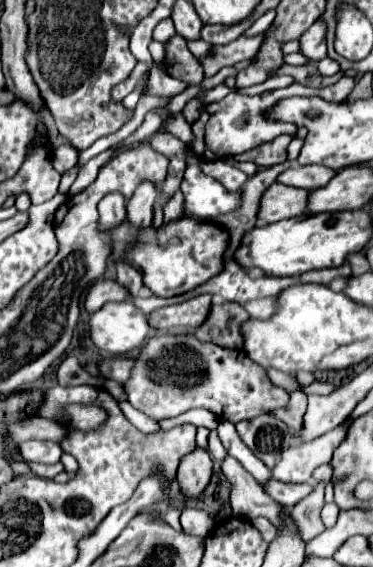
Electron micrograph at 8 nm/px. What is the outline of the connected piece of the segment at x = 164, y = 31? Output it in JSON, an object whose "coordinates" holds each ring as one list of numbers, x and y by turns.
{"coordinates":[[169,17,162,20,153,32,153,40,167,42,176,34,173,20]]}

